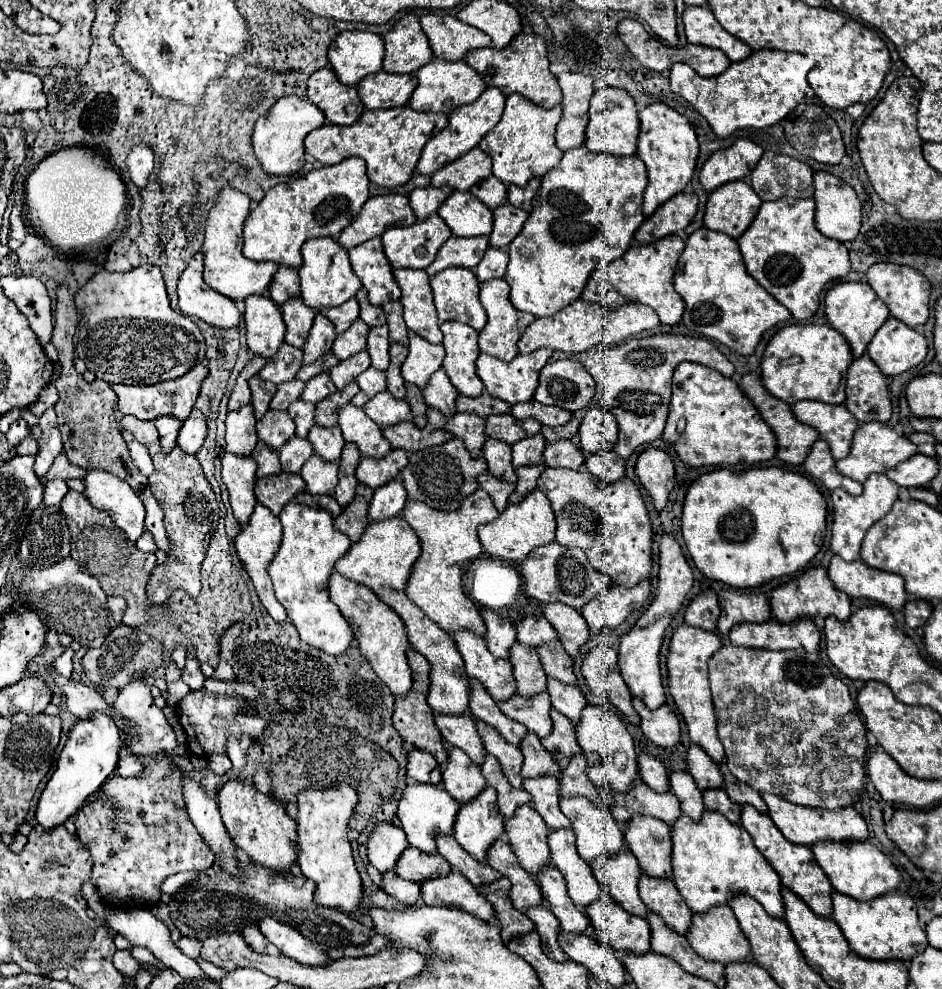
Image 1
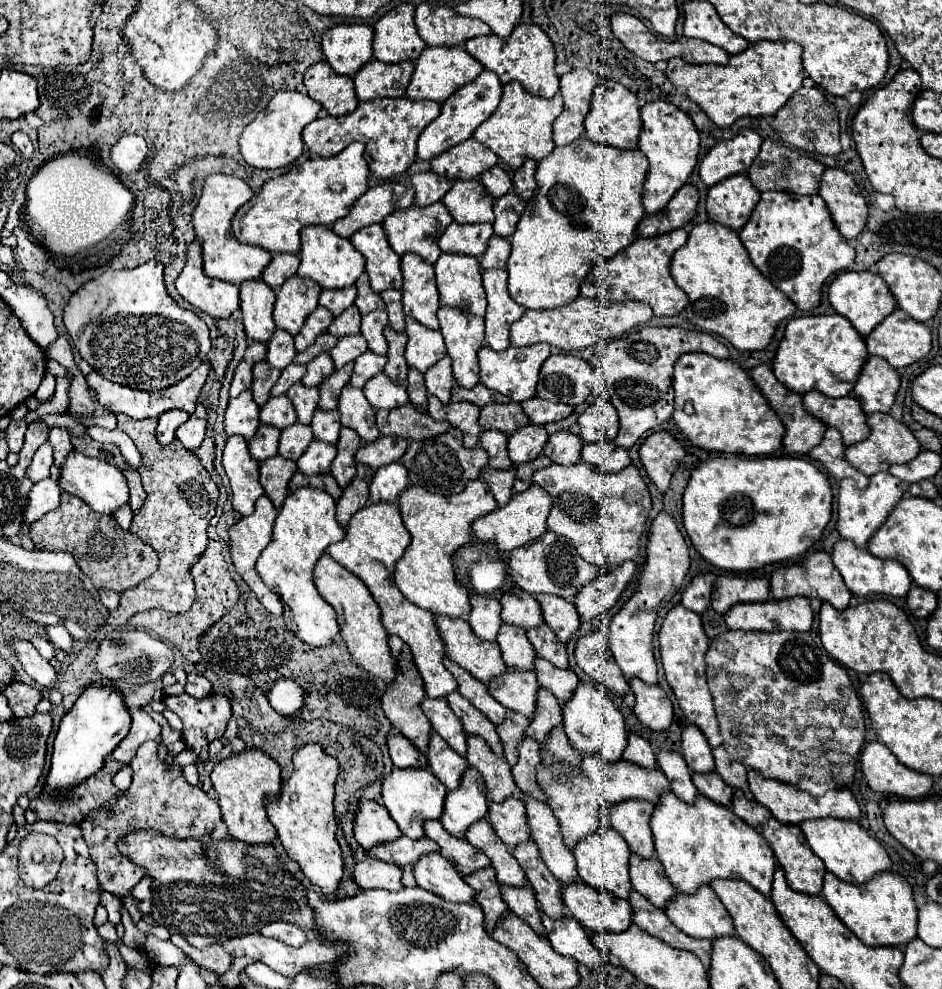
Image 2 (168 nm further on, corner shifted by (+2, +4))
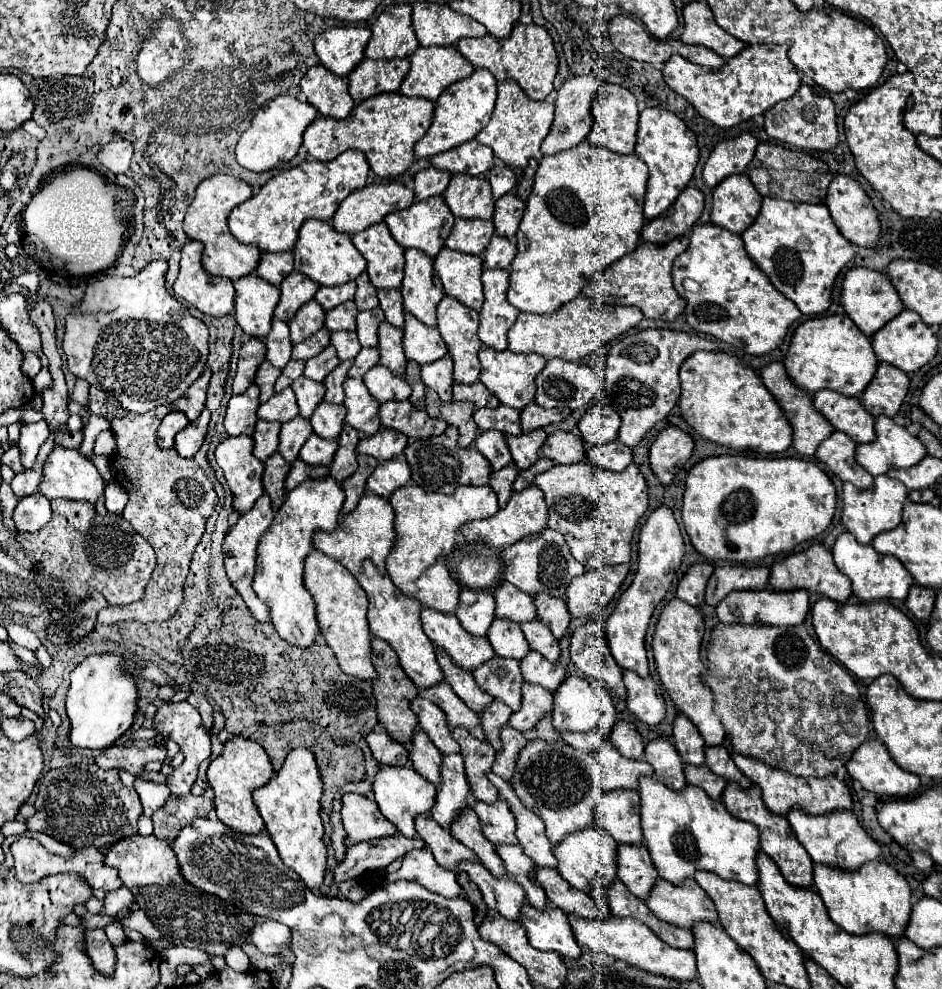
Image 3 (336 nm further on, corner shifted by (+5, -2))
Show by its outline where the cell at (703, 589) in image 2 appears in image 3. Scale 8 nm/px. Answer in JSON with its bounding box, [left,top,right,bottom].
[677,562,713,606]

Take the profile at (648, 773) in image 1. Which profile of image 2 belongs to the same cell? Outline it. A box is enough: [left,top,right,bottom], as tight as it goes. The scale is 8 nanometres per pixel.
[622,734,656,770]

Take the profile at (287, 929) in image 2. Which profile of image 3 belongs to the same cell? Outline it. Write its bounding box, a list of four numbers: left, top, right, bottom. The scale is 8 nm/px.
[251,920,291,954]

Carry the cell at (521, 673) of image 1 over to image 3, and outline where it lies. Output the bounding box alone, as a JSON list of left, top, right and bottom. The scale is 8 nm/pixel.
[487,618,529,660]

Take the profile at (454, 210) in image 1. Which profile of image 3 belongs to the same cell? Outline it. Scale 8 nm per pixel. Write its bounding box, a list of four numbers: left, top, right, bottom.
[445,174,493,218]

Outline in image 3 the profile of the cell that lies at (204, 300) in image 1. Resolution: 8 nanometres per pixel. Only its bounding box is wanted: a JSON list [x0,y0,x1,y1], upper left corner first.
[173,240,235,316]

